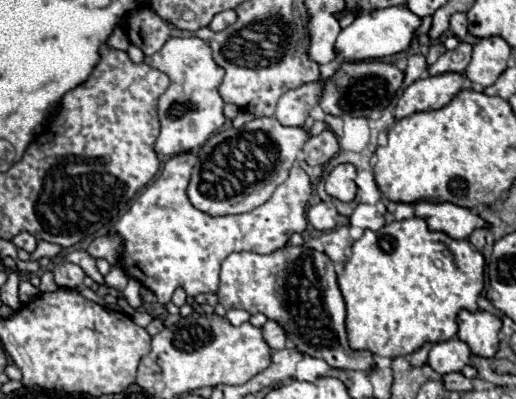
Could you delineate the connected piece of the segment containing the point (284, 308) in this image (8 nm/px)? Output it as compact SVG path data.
M286 246L282 250L276 250L272 254L254 254L254 252L234 252L230 254L220 270L220 288L218 288L218 300L220 304L230 310L230 308L242 308L250 314L262 312L270 320L276 320L284 326L288 332L288 340L302 352L314 358L326 360L332 368L342 368L342 370L360 370L368 374L376 364L374 364L374 354L368 350L352 350L346 340L346 304L340 294L336 274L334 274L334 264L332 260L316 252L308 246Z

